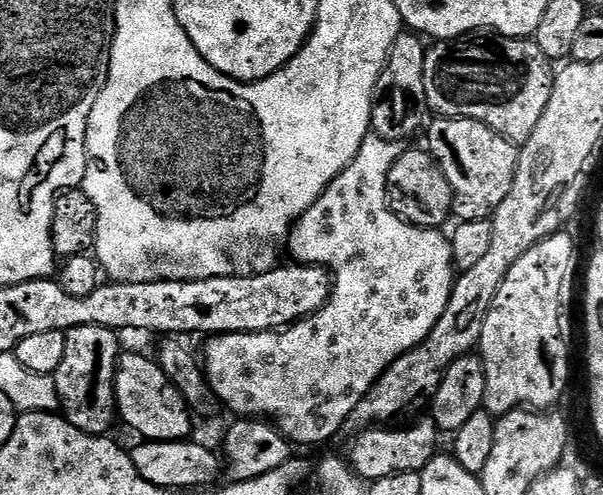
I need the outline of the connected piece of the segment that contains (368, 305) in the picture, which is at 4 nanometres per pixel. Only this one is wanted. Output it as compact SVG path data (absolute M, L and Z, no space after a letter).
M368 135L362 142L356 157L328 184L328 188L321 193L315 202L296 221L286 241L286 248L292 251L291 259L302 264L318 264L327 268L332 274L332 293L326 303L314 314L302 318L296 324L289 324L275 332L251 332L238 334L227 332L225 336L214 336L207 341L202 351L202 367L204 375L208 377L208 385L212 393L225 409L228 408L240 418L263 418L276 425L280 433L291 440L293 445L324 444L331 436L336 436L347 425L352 411L362 402L362 398L374 386L374 382L389 366L402 354L409 352L414 346L421 344L434 330L438 318L442 318L442 310L446 310L446 302L450 302L452 285L456 283L458 269L452 253L452 241L439 228L419 228L410 222L401 220L400 215L392 209L388 200L388 175L390 166L400 157L402 148L395 140L384 140L381 136Z

